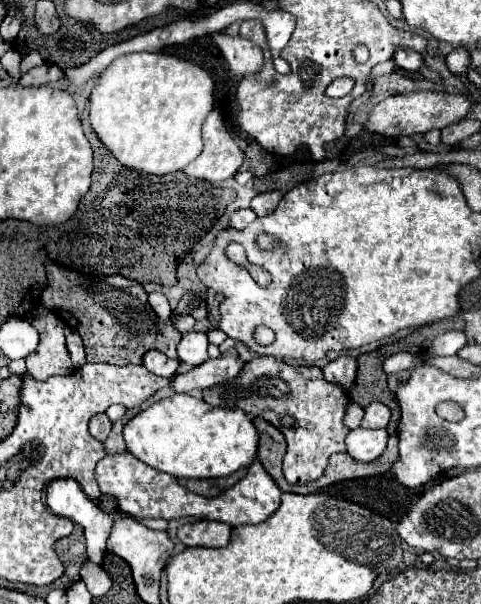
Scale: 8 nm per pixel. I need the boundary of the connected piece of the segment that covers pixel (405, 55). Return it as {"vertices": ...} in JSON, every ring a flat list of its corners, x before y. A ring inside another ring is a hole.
{"vertices":[[395,48,395,54,393,54,393,60,399,68,403,70,417,70,421,64,423,64,423,58,419,52,413,52,409,48]]}

